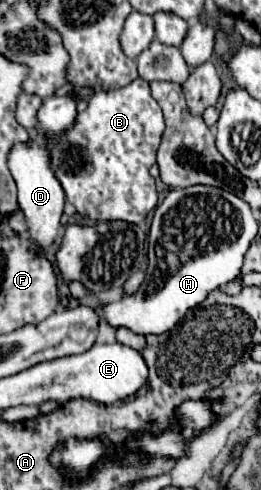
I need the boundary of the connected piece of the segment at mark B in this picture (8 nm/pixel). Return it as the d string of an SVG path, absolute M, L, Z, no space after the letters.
M137 78L123 88L93 94L87 110L79 112L75 126L65 138L55 138L51 150L55 176L77 212L95 222L123 220L141 224L159 202L149 168L157 162L163 130L163 112L151 98L145 80Z

